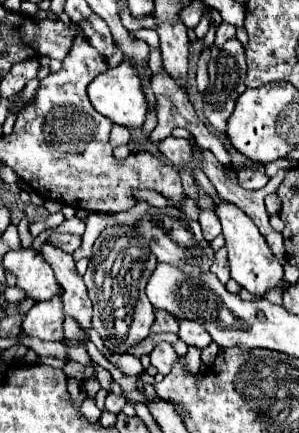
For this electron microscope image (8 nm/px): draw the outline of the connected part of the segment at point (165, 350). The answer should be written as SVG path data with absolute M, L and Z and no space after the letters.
M158 343L156 349L152 351L150 359L152 359L152 365L158 369L158 373L168 375L172 371L172 365L176 363L178 355L170 343Z

